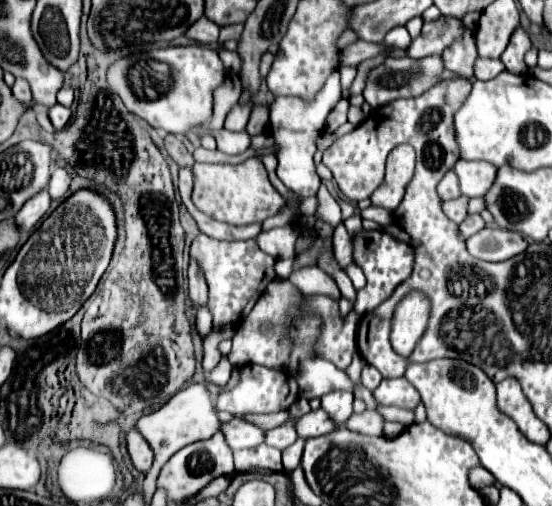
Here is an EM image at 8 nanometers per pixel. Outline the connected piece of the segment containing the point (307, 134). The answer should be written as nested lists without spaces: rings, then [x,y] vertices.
[[[334,70],[328,76],[322,90],[312,100],[280,96],[270,106],[270,134],[274,136],[276,144],[280,146],[278,152],[276,152],[276,158],[278,158],[276,174],[284,182],[284,186],[288,186],[292,192],[302,194],[304,198],[314,196],[318,192],[320,178],[318,178],[318,174],[314,170],[312,156],[316,152],[316,138],[324,130],[324,124],[326,124],[326,118],[328,118],[330,110],[340,102],[340,92],[342,92],[340,72]]]

